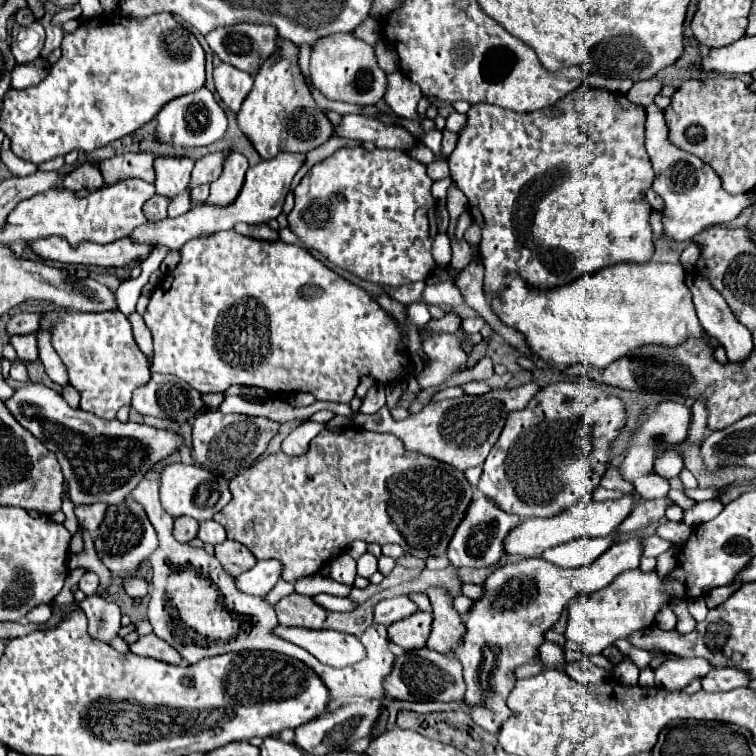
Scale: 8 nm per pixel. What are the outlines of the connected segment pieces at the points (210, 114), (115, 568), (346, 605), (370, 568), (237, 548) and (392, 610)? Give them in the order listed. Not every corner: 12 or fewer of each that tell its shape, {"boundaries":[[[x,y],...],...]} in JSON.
{"boundaries":[[[214,95],[168,101],[158,139],[182,147],[210,145],[226,131]],[[132,499],[110,505],[94,549],[116,575],[138,575],[158,537]],[[322,593],[312,599],[326,611],[350,611],[348,597]],[[364,553],[358,563],[358,575],[370,577],[378,571],[378,559]],[[236,541],[216,545],[216,557],[234,577],[256,565]],[[408,597],[380,601],[374,623],[384,627],[418,611]]]}

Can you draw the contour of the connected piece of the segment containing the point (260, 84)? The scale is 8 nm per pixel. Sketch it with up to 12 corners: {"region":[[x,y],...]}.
{"region":[[280,39],[238,111],[262,159],[334,135]]}

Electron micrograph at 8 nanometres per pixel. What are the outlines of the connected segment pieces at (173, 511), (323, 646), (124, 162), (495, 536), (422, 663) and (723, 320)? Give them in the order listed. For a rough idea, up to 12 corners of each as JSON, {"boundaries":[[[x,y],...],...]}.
{"boundaries":[[[202,467],[162,471],[160,501],[172,517],[212,519],[228,481]],[[276,627],[276,633],[330,667],[366,657],[354,635]],[[124,153],[98,167],[106,185],[130,177],[154,183],[152,153]],[[476,495],[448,545],[454,567],[490,567],[520,517]],[[426,647],[396,657],[400,701],[460,701],[462,665]],[[688,277],[700,325],[724,345],[728,361],[754,349],[710,279]]]}

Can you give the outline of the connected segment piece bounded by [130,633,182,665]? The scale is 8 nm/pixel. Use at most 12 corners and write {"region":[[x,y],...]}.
{"region":[[154,633],[130,649],[136,655],[180,665],[182,655]]}

